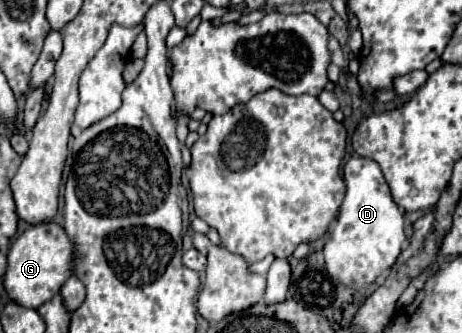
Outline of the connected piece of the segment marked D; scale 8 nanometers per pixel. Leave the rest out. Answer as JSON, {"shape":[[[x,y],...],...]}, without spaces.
{"shape":[[[361,156],[349,158],[343,168],[343,180],[347,192],[337,220],[325,240],[325,268],[335,280],[345,286],[373,284],[377,276],[381,276],[395,264],[401,246],[407,240],[405,220],[399,206],[393,202],[389,184],[375,160]]]}

